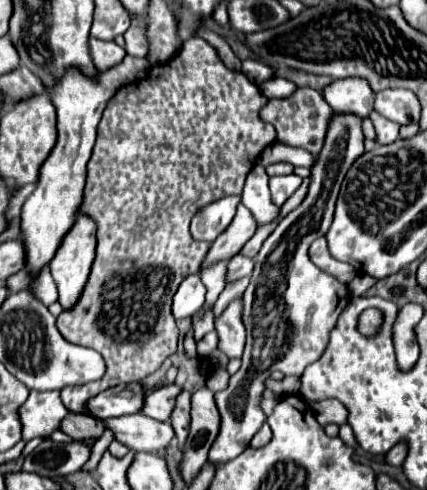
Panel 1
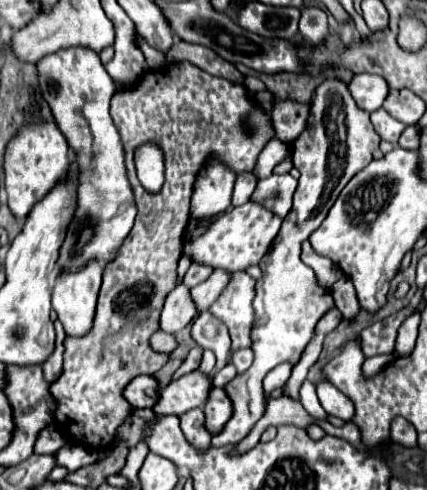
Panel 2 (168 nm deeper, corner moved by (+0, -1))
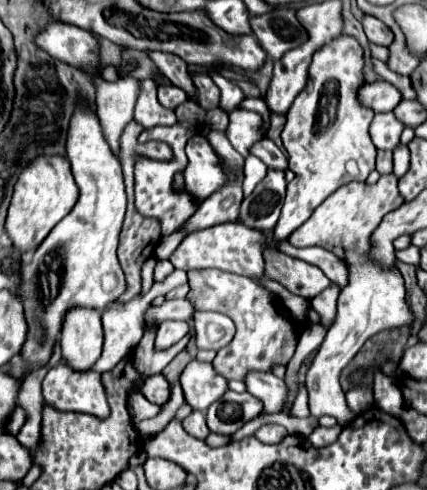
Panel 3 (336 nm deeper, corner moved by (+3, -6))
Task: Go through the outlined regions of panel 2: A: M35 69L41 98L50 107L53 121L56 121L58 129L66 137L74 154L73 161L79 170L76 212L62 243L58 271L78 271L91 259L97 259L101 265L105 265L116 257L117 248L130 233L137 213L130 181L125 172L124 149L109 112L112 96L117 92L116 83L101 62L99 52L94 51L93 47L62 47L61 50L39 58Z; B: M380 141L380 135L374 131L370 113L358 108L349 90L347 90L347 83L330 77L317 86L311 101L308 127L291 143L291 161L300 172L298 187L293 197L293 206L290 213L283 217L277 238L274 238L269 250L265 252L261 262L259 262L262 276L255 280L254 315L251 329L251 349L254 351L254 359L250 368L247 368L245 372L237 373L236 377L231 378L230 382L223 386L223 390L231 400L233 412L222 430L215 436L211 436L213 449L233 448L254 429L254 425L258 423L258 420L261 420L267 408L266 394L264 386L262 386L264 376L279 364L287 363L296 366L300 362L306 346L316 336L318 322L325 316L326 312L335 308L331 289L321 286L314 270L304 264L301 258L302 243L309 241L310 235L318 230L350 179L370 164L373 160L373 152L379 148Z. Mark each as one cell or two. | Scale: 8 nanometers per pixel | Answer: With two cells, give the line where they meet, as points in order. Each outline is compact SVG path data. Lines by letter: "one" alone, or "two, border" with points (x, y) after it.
A: one
B: one

